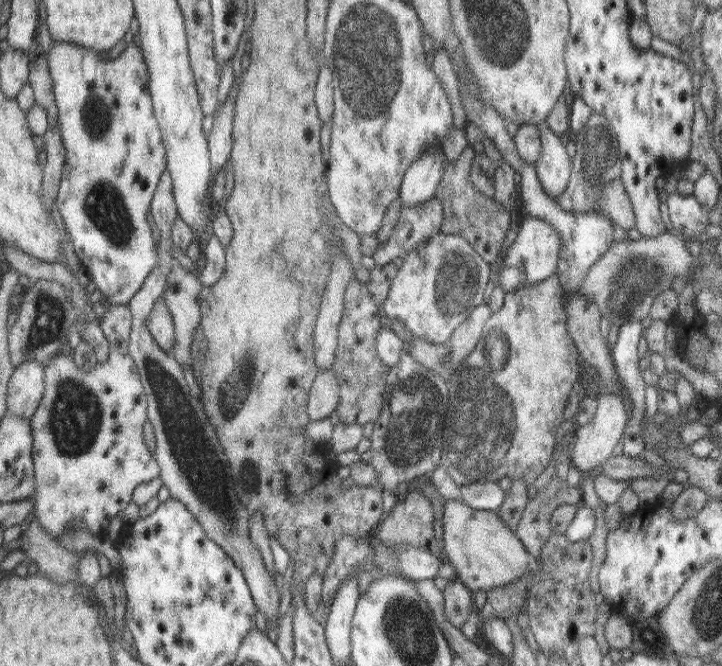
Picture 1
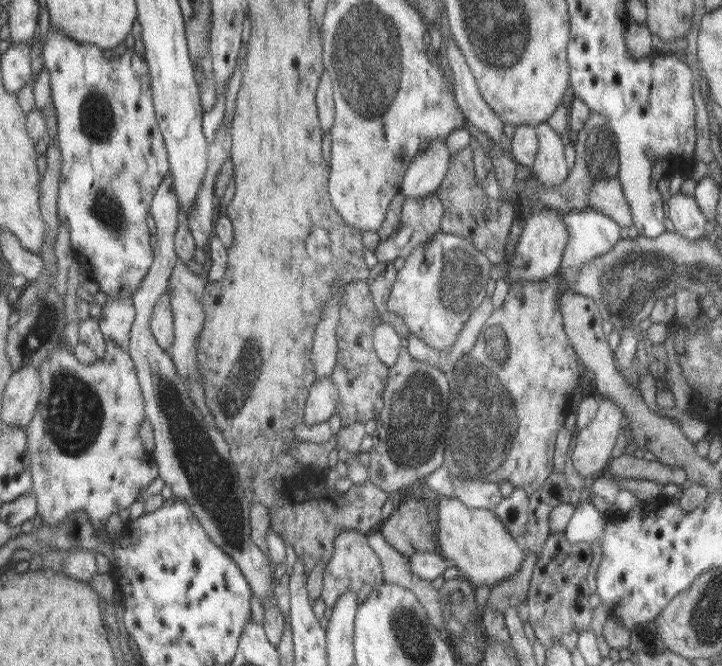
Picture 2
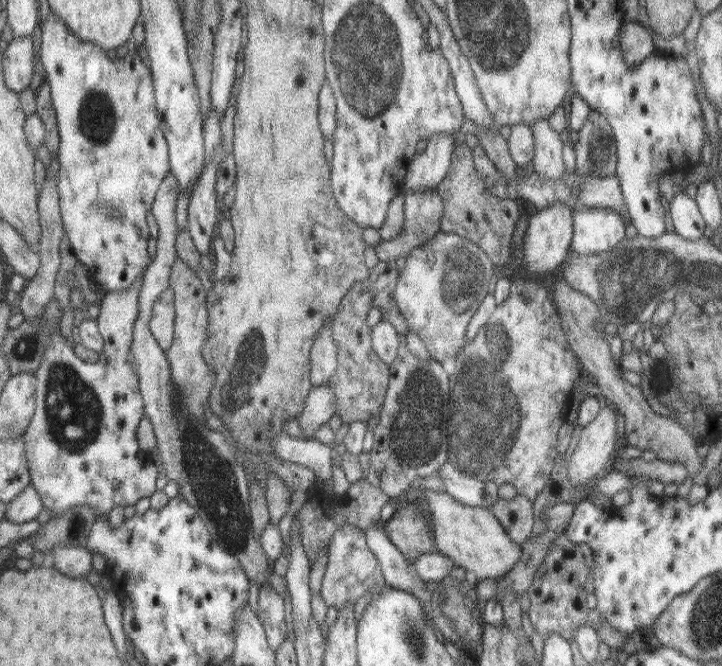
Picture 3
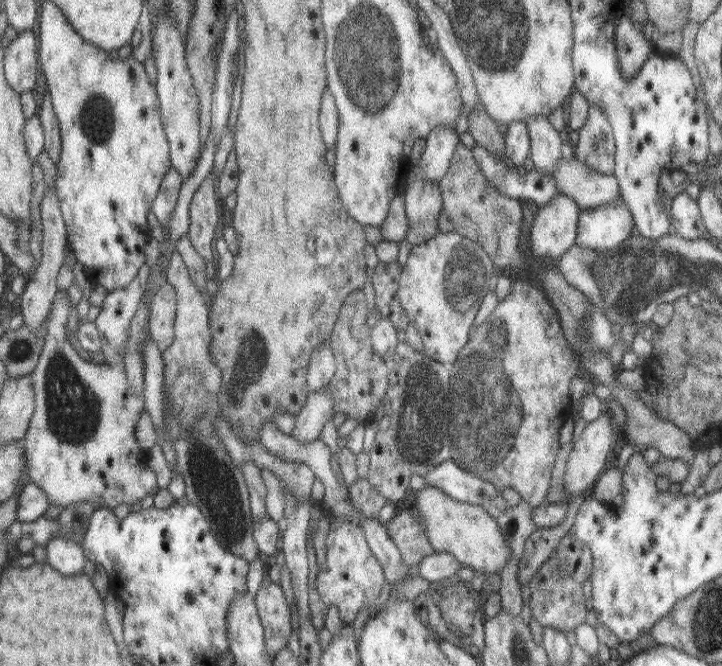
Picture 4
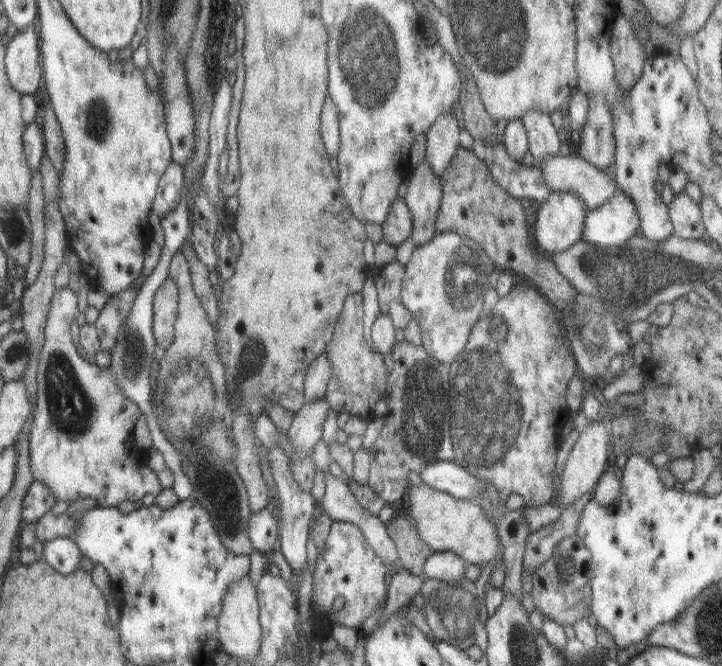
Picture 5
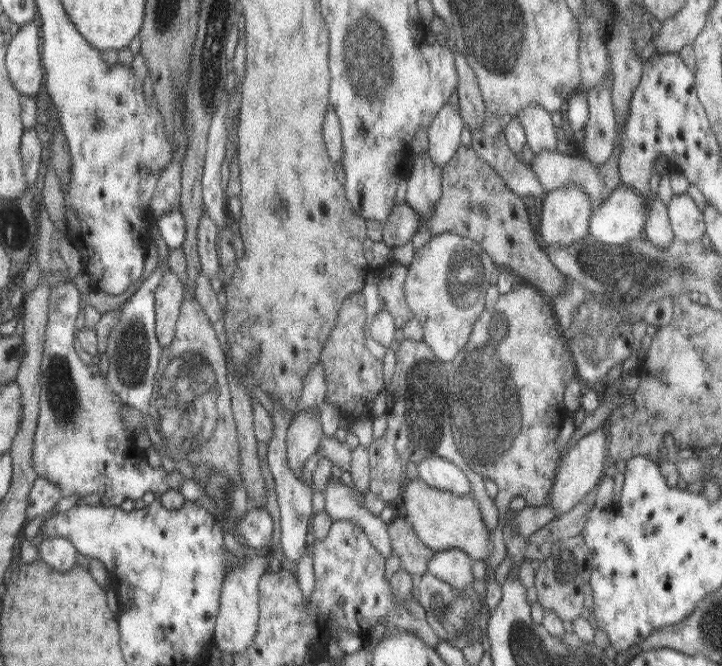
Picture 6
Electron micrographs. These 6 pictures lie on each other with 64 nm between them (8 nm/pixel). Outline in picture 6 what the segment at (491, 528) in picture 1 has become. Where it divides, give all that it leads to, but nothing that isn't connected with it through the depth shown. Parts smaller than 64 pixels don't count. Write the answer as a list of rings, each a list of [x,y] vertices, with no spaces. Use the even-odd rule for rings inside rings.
[[[417,478],[417,480],[405,480],[401,500],[405,508],[405,520],[411,524],[411,528],[425,546],[433,548],[435,552],[457,548],[467,556],[471,556],[473,560],[487,562],[487,556],[491,554],[491,536],[483,522],[479,504],[469,494],[461,496],[455,492],[437,490]]]

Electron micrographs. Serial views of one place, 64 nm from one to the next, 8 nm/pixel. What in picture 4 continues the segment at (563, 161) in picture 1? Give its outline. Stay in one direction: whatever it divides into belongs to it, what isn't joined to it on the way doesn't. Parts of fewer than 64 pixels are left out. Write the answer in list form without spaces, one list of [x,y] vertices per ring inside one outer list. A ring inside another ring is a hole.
[[[533,116],[525,120],[527,132],[531,138],[531,160],[535,164],[535,170],[553,174],[557,162],[561,160],[561,136],[559,130],[553,128],[549,118],[545,116]]]

